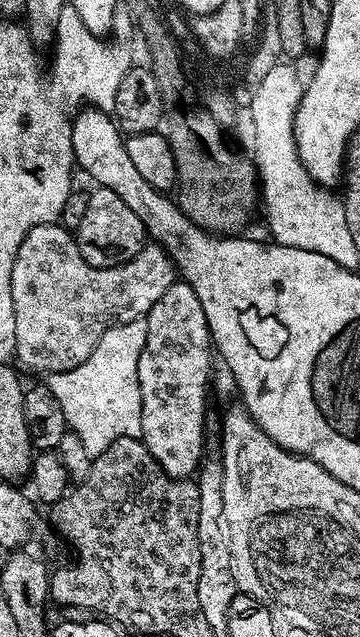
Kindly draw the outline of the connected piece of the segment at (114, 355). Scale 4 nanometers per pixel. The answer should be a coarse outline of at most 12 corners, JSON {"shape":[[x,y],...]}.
{"shape":[[147,319],[107,328],[59,415],[94,458],[142,434]]}

